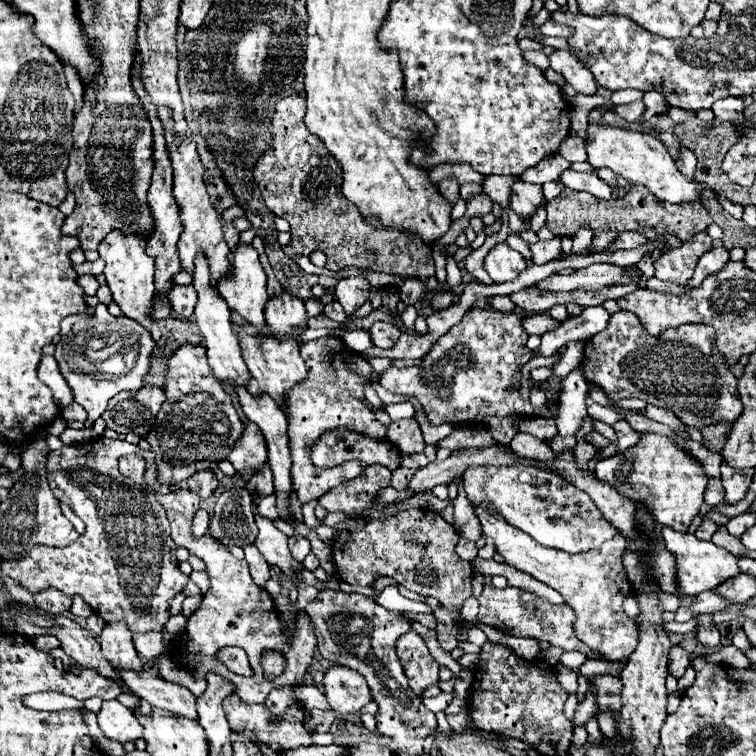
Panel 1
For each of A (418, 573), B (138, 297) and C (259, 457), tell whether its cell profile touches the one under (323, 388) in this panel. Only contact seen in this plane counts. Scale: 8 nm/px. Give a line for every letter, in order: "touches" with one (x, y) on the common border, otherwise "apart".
A: touches (343, 482)
B: apart
C: apart

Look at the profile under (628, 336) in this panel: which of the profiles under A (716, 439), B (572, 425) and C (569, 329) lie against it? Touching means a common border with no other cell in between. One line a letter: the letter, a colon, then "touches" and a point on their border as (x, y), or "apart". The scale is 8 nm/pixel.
A: touches (716, 423)
B: touches (583, 375)
C: touches (602, 329)

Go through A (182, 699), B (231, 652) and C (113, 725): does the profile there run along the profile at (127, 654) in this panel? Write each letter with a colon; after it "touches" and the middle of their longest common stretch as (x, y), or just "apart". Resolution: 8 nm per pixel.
A: touches (132, 670)
B: apart
C: apart

